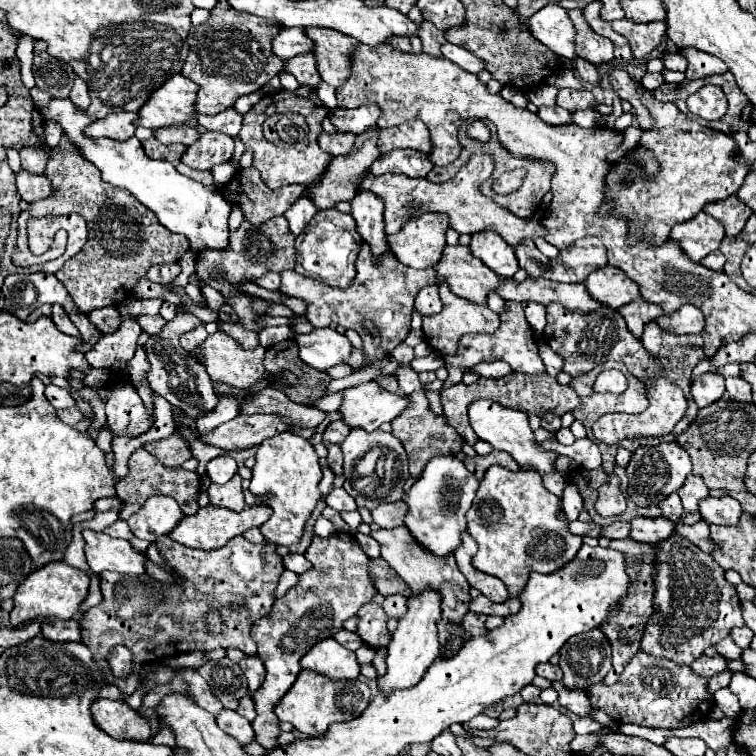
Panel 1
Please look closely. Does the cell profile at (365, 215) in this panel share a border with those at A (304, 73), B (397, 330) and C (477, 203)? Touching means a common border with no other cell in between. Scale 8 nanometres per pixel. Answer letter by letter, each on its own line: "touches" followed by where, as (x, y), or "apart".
A: apart
B: touches (372, 255)
C: touches (383, 208)

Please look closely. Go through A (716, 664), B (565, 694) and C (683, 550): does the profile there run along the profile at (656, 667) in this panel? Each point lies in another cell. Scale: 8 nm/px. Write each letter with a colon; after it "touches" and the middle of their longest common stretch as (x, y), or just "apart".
A: touches (697, 674)
B: touches (588, 699)
C: touches (664, 658)

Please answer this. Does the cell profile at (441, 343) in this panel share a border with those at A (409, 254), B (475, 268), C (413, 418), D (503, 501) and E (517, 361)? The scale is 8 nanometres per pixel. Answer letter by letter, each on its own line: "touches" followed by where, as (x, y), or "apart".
A: apart
B: touches (460, 296)
C: apart
D: apart
E: touches (473, 333)

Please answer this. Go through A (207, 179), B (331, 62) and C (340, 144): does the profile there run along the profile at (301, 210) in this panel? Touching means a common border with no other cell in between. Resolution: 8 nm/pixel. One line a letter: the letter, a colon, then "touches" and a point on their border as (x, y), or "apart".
A: apart
B: apart
C: apart

